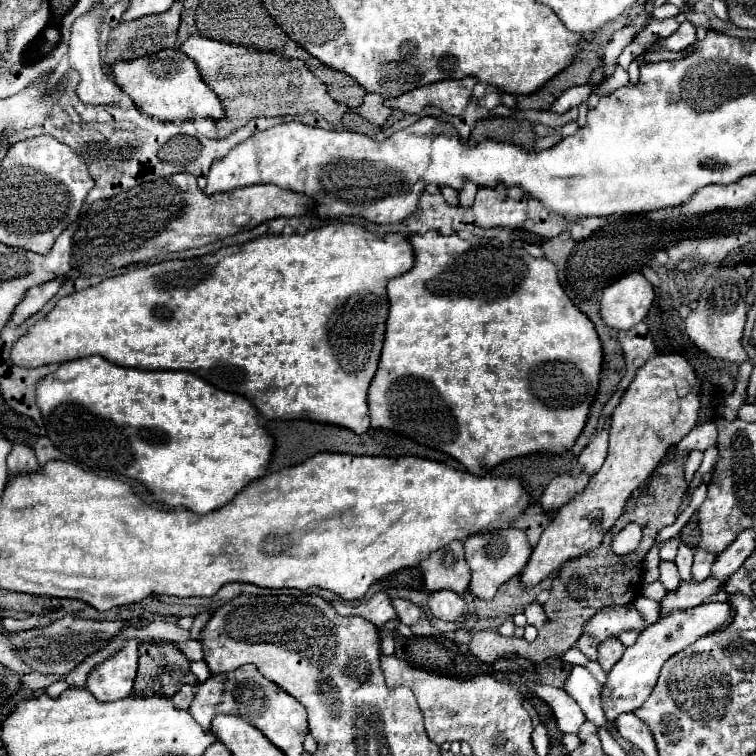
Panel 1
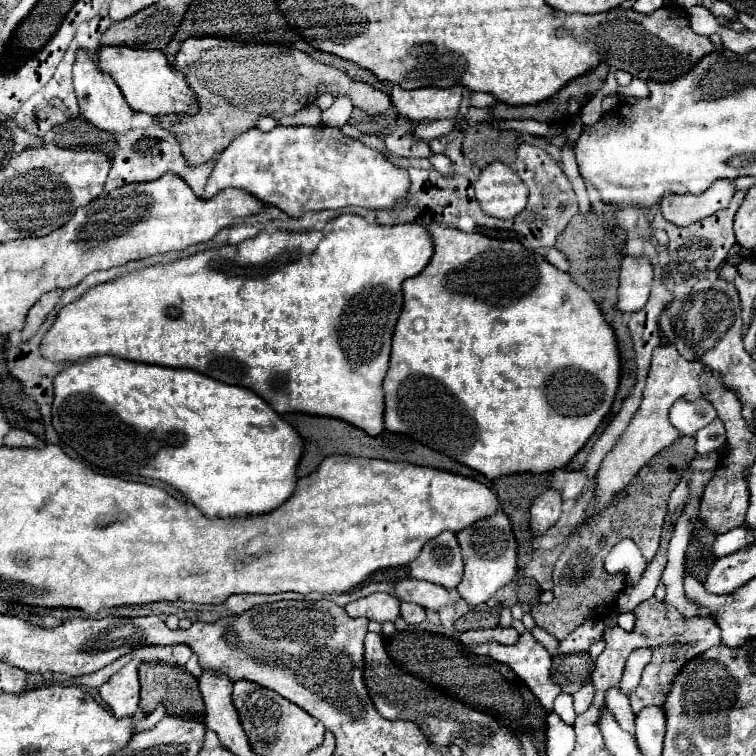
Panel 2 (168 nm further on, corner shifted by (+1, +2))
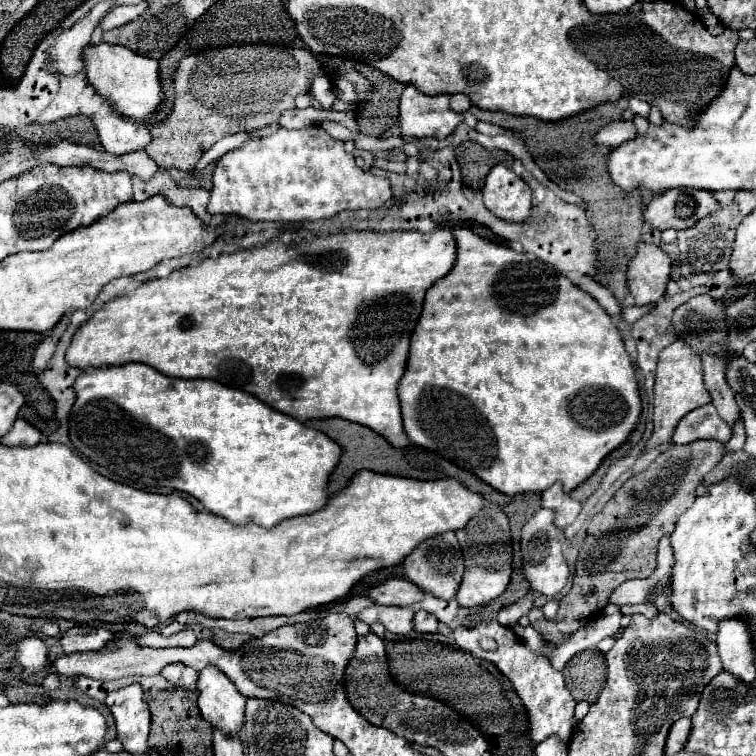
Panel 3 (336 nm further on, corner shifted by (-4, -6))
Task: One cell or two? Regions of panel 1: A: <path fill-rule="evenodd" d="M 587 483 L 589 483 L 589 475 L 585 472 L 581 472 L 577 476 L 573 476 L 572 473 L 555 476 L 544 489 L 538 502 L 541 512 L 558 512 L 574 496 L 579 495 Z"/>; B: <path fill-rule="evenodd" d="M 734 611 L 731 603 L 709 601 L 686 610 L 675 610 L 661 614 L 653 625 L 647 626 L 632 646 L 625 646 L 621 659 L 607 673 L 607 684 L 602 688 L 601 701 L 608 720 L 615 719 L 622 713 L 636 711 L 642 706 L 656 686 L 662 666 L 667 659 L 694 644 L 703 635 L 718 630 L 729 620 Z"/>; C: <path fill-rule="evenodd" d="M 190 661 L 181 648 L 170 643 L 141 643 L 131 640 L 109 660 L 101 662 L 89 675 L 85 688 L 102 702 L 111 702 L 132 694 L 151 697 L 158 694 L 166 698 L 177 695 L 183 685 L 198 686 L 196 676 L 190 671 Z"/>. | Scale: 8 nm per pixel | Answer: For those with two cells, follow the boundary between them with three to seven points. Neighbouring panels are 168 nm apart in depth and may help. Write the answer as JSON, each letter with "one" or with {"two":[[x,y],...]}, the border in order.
{"A":"one","B":"one","C":{"two":[[139,644],[133,686],[134,692]]}}

